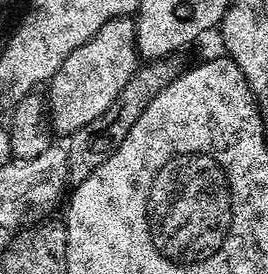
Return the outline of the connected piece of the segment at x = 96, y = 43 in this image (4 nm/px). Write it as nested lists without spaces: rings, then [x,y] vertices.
[[[129,16],[118,17],[102,25],[98,33],[64,59],[47,84],[47,114],[51,128],[66,137],[88,125],[93,118],[100,117],[131,80],[139,65],[135,20]]]

